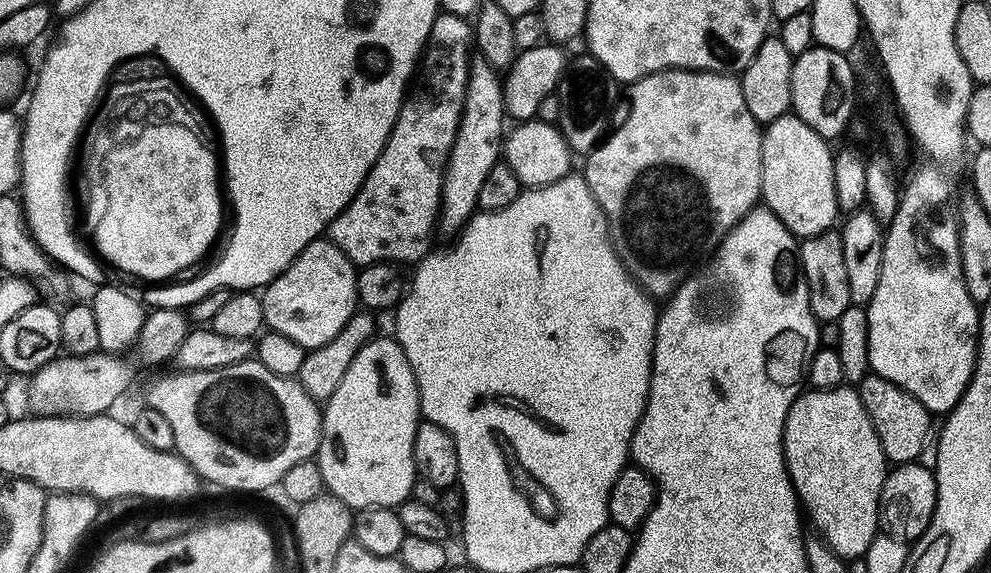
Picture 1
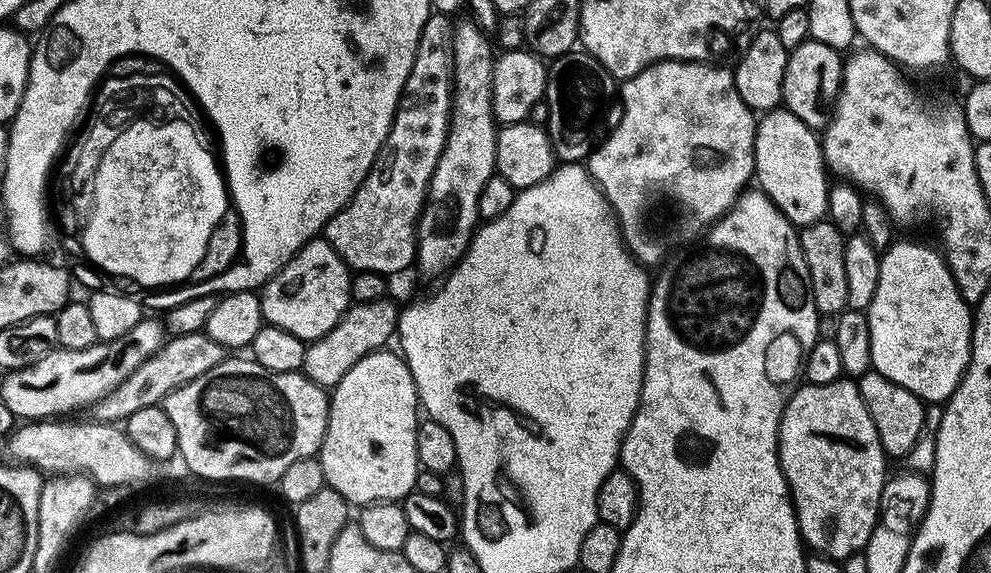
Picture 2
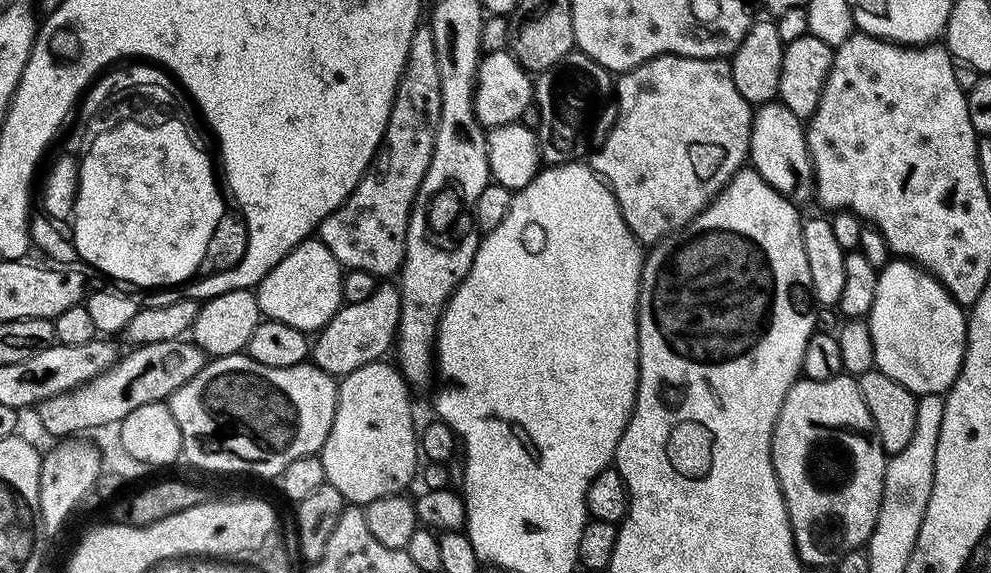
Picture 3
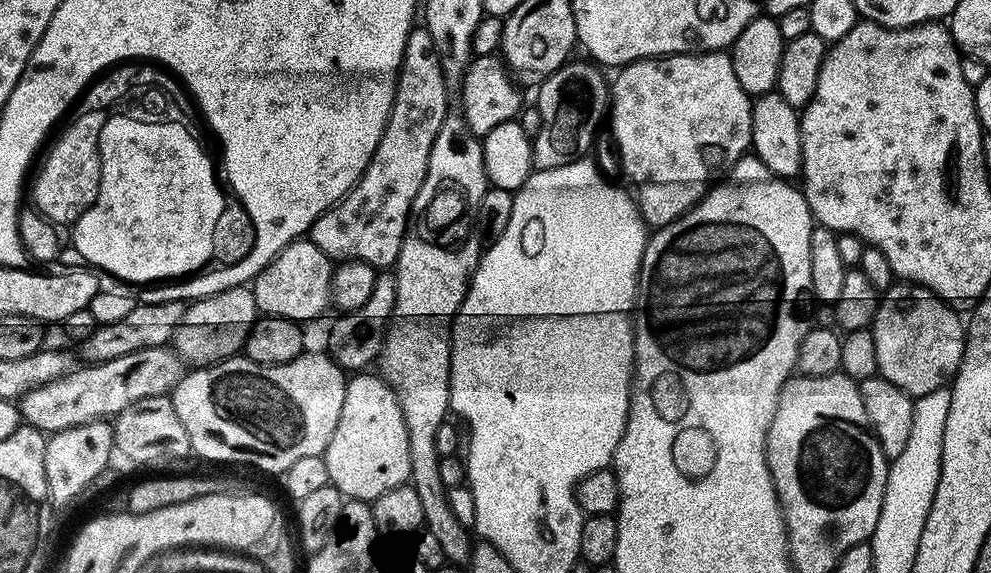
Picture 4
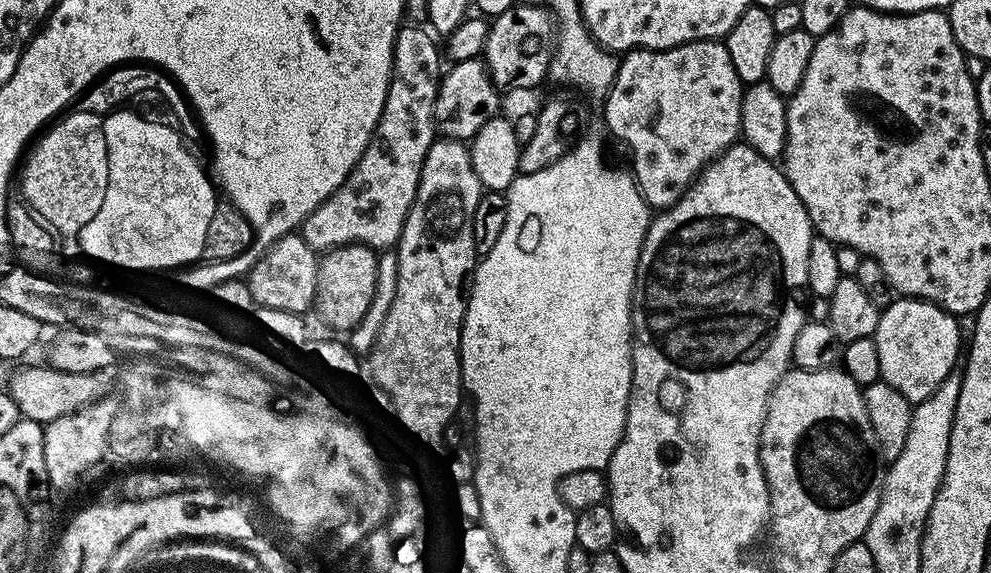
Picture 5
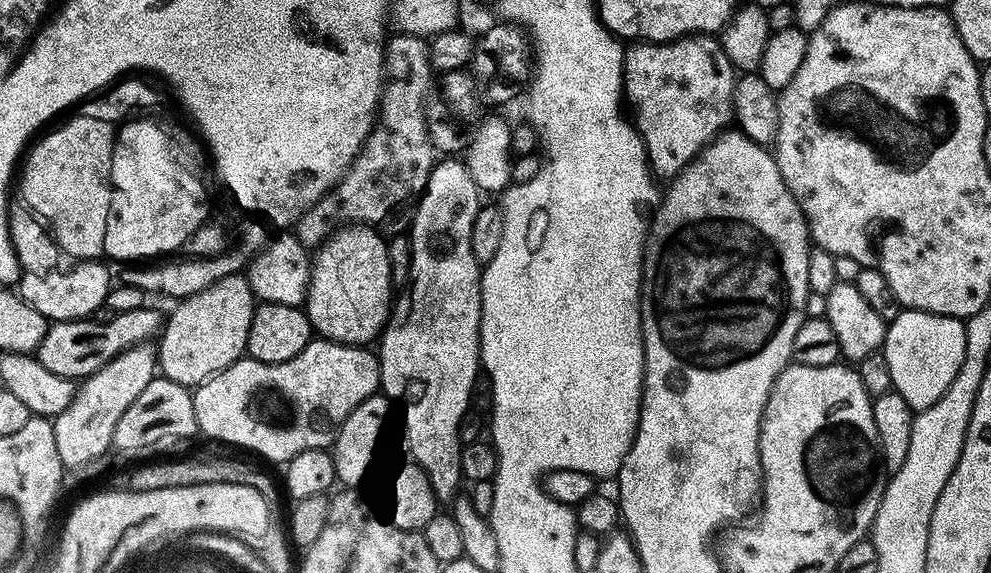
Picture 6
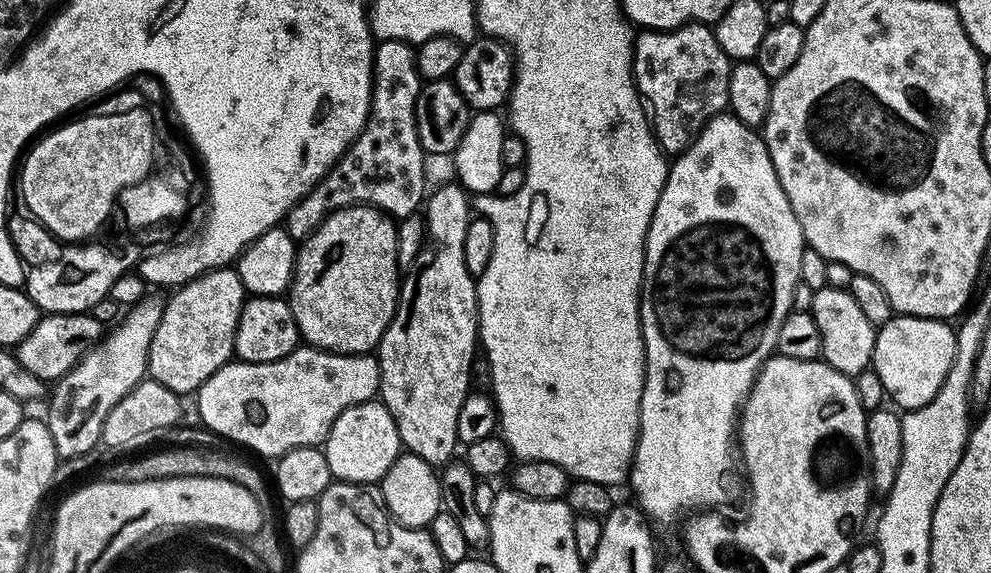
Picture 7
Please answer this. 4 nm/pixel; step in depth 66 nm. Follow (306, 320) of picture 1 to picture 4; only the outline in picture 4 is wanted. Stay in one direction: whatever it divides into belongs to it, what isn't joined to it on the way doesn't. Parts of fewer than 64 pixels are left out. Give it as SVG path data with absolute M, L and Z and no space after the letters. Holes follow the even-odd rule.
M311 238L292 240L257 274L255 280L251 281L250 287L254 294L256 307L265 316L277 316L283 320L297 322L312 320L315 316L323 314L324 307L329 307L333 271L333 261L329 260L326 254L322 254L322 250L318 250L318 246L314 246Z

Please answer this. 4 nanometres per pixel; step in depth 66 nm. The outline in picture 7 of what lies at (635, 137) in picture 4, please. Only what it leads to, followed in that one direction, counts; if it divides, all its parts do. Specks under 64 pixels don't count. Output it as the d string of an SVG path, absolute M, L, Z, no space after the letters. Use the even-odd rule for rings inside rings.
M690 23L683 24L680 28L671 28L665 32L654 32L644 30L635 37L632 46L632 77L636 80L636 90L640 93L643 103L650 109L650 123L652 132L656 136L656 141L660 144L660 149L666 154L679 154L696 139L697 134L704 129L706 122L710 122L710 118L719 116L721 112L728 108L728 91L730 90L730 74L732 73L733 61L728 59L726 53L722 50L722 46L718 46L718 38L715 31L707 24Z

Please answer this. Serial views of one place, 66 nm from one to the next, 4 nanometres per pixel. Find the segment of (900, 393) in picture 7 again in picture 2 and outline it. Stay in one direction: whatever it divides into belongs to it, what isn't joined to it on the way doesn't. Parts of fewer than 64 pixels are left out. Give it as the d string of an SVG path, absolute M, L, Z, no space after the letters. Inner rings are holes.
M916 240L893 242L880 256L877 290L867 313L875 371L906 386L921 401L936 406L947 402L968 368L974 312L962 298L943 251Z

